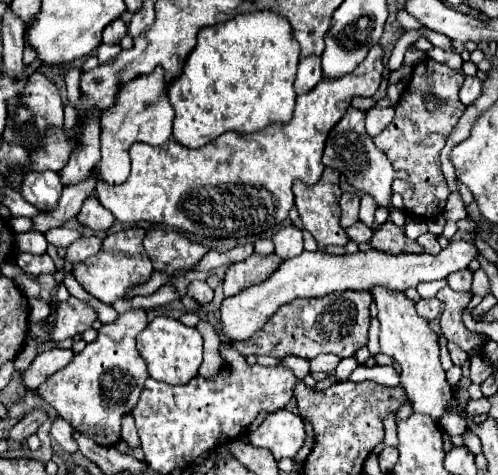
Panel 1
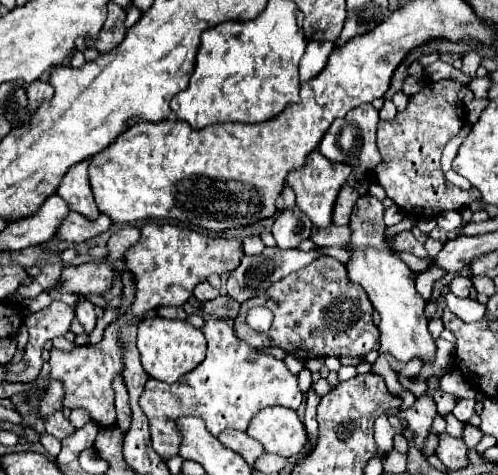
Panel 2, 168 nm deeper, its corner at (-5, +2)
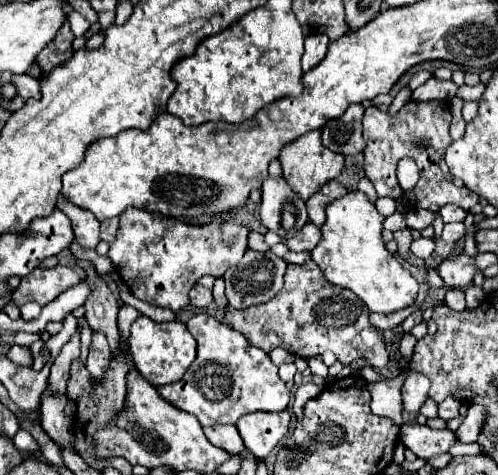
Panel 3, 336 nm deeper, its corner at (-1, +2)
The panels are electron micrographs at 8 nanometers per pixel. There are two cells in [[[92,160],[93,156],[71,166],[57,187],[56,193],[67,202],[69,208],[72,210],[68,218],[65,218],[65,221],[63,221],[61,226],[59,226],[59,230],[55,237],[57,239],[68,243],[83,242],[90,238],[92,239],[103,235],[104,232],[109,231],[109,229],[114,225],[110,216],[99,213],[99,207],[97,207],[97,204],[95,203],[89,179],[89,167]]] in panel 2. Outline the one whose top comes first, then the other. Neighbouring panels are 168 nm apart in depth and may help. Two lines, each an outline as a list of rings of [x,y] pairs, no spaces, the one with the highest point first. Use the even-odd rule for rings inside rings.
[[[93,156],[71,166],[61,179],[56,193],[67,202],[72,211],[82,214],[84,218],[96,219],[99,207],[95,203],[89,179],[89,167]]]
[[[72,211],[68,218],[65,218],[65,221],[59,226],[55,238],[68,243],[83,242],[103,235],[113,225],[113,220],[107,214],[99,213],[96,219],[90,219],[84,218],[82,214]]]

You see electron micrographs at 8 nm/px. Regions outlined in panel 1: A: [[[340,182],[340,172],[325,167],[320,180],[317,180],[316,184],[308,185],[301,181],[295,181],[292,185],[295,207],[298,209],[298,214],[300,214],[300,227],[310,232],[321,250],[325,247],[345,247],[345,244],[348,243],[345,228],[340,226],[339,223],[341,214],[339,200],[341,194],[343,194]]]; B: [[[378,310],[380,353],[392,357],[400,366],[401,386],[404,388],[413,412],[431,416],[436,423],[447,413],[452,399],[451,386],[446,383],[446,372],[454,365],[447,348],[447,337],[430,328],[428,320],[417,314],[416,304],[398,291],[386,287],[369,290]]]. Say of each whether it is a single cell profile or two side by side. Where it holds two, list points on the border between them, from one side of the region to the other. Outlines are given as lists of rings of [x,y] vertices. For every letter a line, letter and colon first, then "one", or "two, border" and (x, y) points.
A: one
B: two, border (438, 335), (439, 364), (445, 372)

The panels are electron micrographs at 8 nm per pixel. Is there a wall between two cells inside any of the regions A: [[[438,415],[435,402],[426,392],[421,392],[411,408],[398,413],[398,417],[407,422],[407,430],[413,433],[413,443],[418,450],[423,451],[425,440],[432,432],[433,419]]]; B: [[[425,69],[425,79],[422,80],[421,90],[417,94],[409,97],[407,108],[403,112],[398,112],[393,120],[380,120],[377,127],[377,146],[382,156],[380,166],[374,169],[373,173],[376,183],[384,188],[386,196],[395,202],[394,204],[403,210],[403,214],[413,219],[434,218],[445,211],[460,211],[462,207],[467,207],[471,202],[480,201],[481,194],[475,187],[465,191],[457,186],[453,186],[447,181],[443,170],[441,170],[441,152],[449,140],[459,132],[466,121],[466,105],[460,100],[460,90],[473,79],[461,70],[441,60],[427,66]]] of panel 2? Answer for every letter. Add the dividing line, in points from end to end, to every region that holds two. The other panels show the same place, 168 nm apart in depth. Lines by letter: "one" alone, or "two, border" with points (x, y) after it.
A: one
B: two, border (425, 78), (434, 81), (443, 78), (455, 79), (464, 85)

